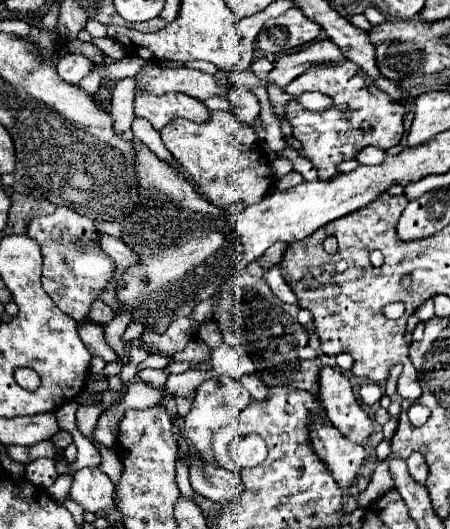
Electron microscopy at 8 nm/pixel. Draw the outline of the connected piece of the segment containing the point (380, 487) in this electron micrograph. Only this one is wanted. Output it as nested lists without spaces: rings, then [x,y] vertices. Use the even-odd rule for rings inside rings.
[[[385,459],[375,469],[375,473],[369,481],[369,487],[357,497],[357,507],[369,507],[369,505],[377,503],[377,499],[383,497],[389,489],[393,489],[393,479],[389,475],[389,459]]]

